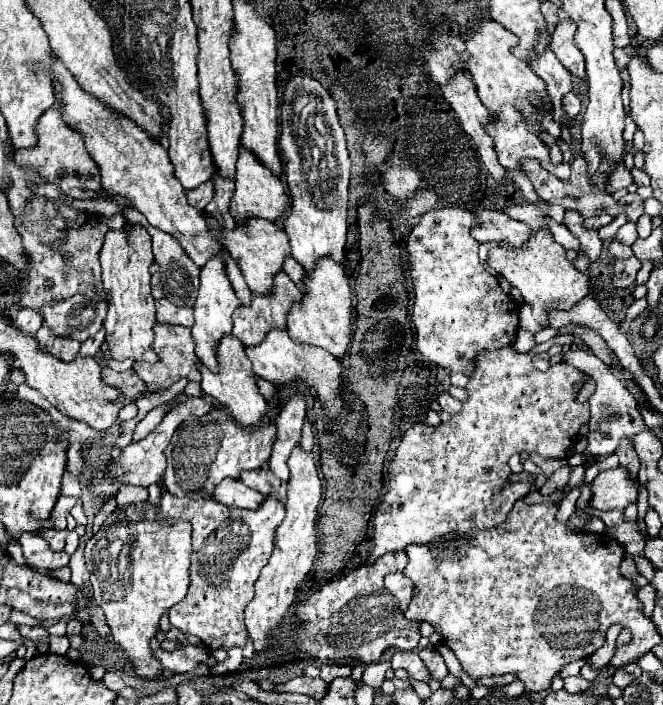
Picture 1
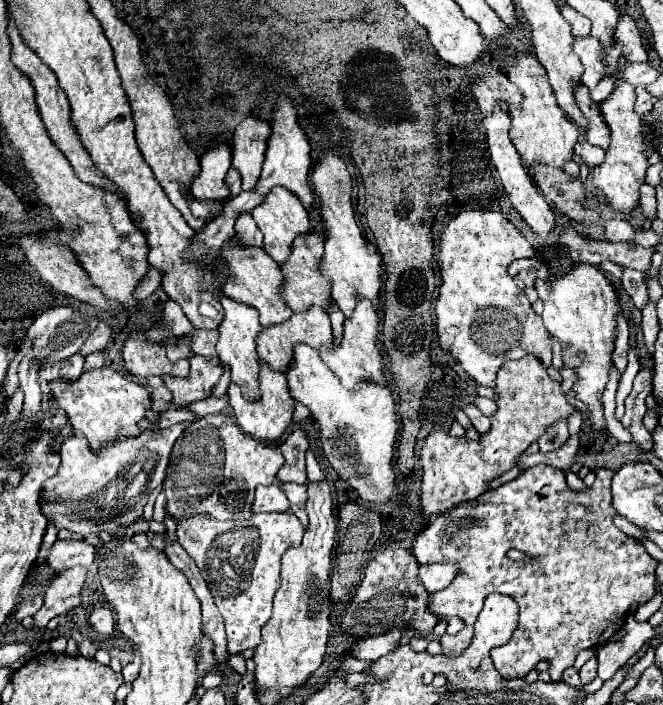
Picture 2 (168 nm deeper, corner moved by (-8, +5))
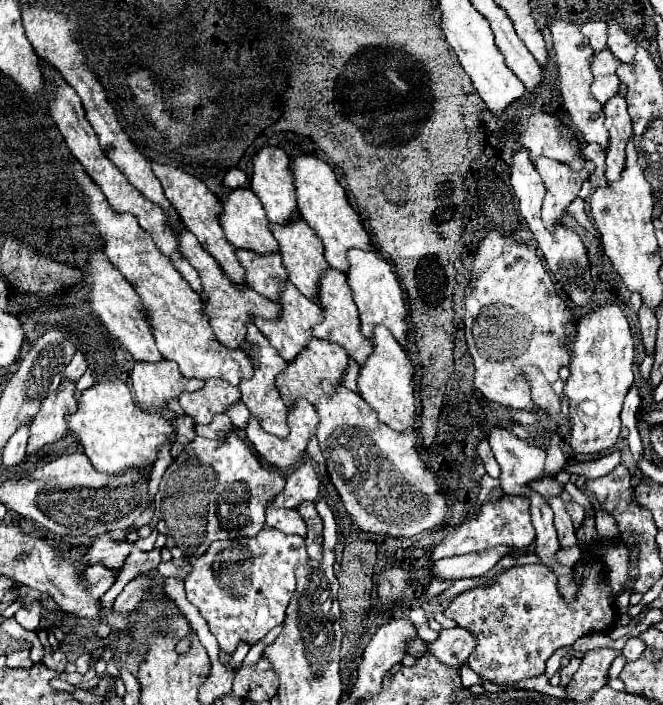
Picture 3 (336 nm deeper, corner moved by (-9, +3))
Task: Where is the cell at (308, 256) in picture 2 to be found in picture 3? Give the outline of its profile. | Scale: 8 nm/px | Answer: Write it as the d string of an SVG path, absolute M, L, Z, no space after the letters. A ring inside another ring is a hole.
M326 268L318 280L318 304L322 308L322 322L314 324L312 334L316 338L328 338L330 342L338 342L358 364L362 364L370 354L370 342L358 330L358 308L350 298L350 288L346 286L344 272L336 268Z

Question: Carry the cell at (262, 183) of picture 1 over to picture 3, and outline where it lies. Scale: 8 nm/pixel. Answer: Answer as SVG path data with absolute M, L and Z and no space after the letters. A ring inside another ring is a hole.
M290 218L286 224L270 224L270 232L274 234L282 264L288 270L288 280L302 290L310 300L314 300L314 286L318 286L318 270L326 266L322 254L322 242L318 236L306 226L302 218Z

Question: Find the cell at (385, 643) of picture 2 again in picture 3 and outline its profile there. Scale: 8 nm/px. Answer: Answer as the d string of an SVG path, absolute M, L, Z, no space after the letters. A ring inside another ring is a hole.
M414 638L408 642L408 648L406 648L406 654L419 658L427 651L427 643L422 641L420 638Z

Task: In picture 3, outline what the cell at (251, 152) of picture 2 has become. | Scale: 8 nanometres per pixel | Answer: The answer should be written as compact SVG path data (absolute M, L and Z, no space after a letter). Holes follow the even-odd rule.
M266 146L252 158L250 190L262 202L270 222L288 222L298 214L294 186L288 172L288 156L282 148Z

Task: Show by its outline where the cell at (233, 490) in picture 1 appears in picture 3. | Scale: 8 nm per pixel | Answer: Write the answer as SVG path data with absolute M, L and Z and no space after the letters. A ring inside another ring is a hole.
M272 502L266 506L266 524L274 526L286 534L306 536L306 524L294 508L276 508Z

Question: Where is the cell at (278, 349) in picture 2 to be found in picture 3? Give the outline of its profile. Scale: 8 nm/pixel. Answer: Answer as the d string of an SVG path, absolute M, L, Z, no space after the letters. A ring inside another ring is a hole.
M310 338L310 342L306 344L306 348L288 362L288 366L276 376L276 386L280 390L280 396L286 404L294 402L296 396L304 396L306 400L310 400L314 404L314 398L318 398L318 382L322 378L330 380L330 382L340 382L340 376L344 372L348 364L348 354L342 346L332 344L328 340L320 340L320 338Z

